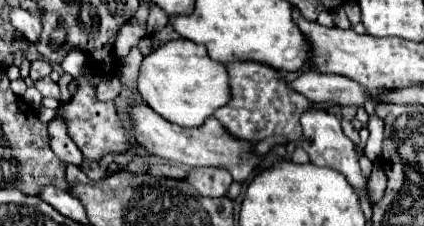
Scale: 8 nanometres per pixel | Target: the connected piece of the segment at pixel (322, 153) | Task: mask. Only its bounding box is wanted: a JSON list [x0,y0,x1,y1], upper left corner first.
[302,109,368,195]

